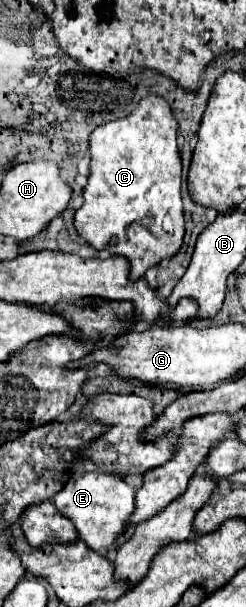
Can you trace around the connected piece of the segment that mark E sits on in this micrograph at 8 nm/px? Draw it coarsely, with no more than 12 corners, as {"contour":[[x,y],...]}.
{"contour":[[118,475],[70,477],[52,501],[108,555],[134,511]]}

